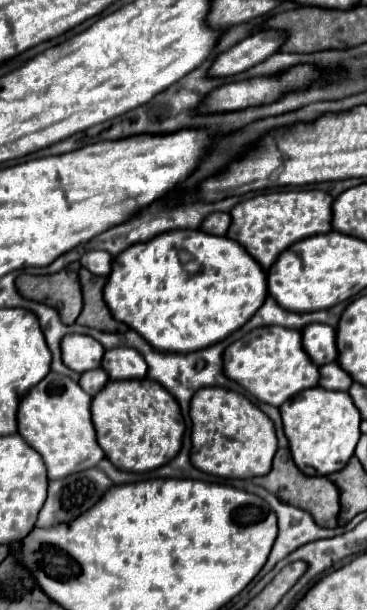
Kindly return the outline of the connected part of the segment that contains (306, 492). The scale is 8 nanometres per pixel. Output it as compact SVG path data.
M278 450L276 456L274 456L272 470L266 476L262 476L262 478L254 478L252 482L262 486L262 488L266 488L268 492L274 492L282 502L310 512L318 526L336 528L336 518L338 518L338 510L340 510L336 486L326 476L304 476L296 468L296 464L294 464L294 460L292 460L288 450Z

